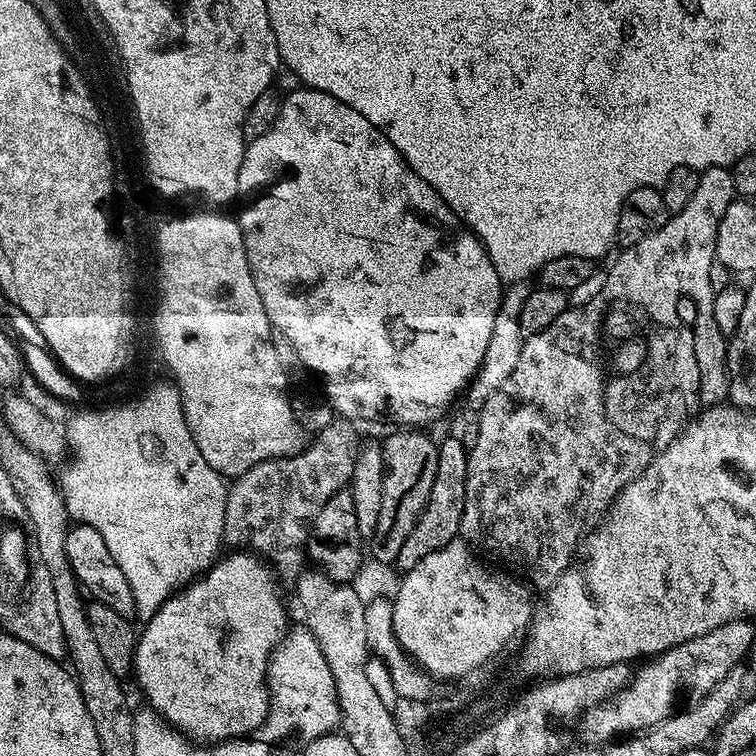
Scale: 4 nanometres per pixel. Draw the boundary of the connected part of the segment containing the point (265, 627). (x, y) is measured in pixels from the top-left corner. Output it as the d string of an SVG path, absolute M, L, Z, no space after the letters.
M236 550L233 556L225 555L217 559L216 563L204 573L203 576L192 581L191 584L183 587L180 591L168 599L152 616L147 617L148 624L138 632L136 642L136 653L132 670L134 681L138 687L144 691L147 707L155 710L167 724L172 725L177 732L183 732L189 740L199 742L204 746L215 746L225 740L238 740L248 738L253 735L255 730L263 729L265 720L268 719L270 707L270 693L268 691L268 661L272 651L284 641L285 636L289 635L290 623L288 624L288 612L284 609L284 604L280 601L280 588L278 577L271 567L261 557L248 550Z

